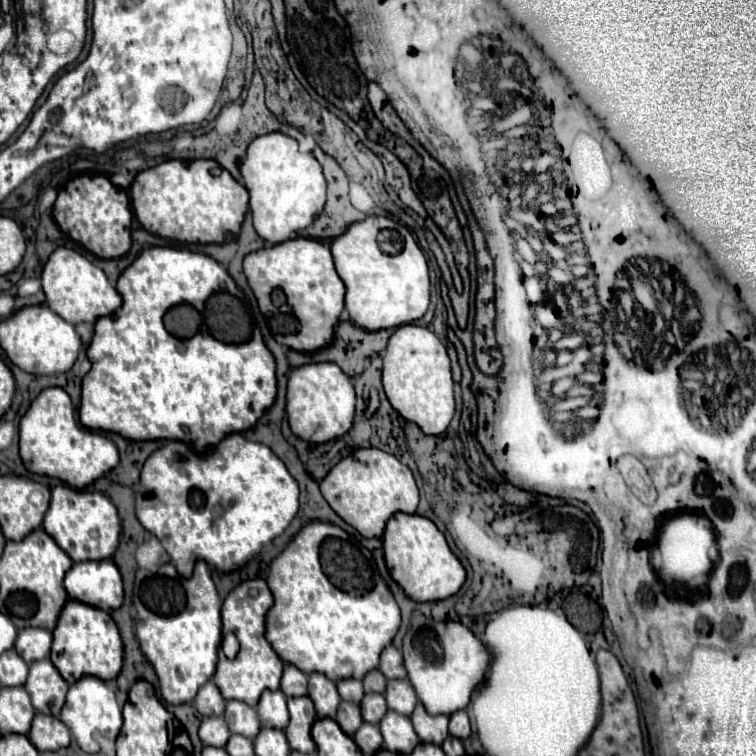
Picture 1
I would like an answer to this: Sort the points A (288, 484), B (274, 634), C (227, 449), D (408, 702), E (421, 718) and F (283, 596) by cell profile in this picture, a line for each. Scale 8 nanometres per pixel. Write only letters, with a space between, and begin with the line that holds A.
A C
B F
D
E

